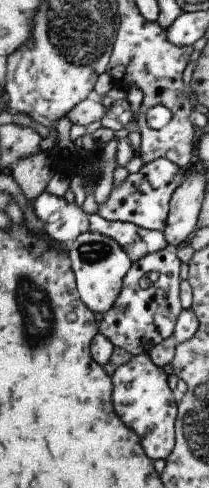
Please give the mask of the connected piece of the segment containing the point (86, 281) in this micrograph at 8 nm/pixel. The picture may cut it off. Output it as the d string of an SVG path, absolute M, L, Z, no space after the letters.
M86 231L69 242L69 257L75 274L77 291L82 302L92 312L104 314L113 307L114 301L122 288L122 279L130 270L130 257L127 252L109 236Z

